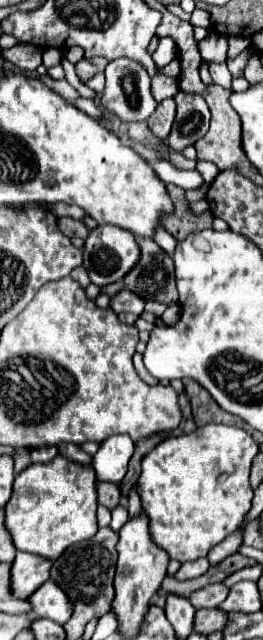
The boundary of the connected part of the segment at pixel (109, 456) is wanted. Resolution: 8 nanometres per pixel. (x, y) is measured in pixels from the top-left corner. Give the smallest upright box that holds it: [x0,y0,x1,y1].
[92,435,134,483]

